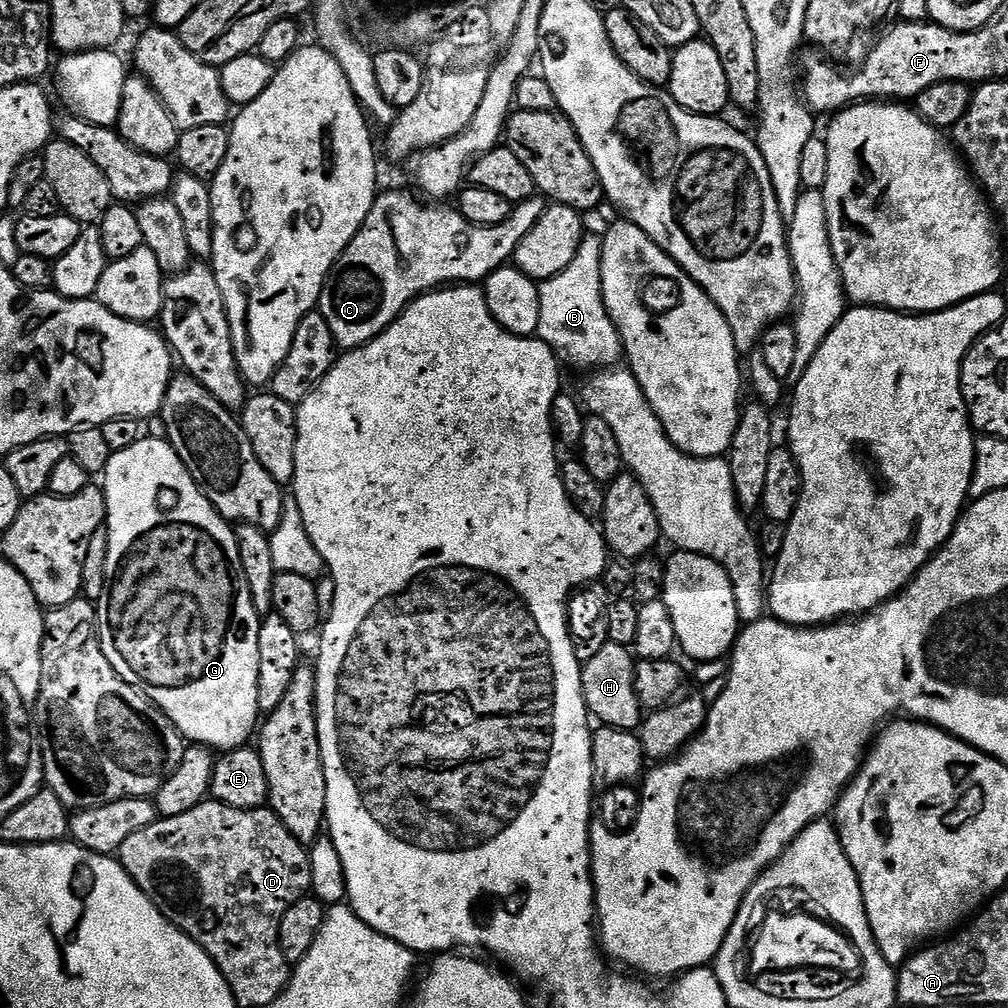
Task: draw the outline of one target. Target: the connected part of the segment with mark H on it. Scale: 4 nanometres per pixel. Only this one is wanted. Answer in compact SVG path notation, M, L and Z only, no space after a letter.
M606 643L594 658L583 661L580 677L584 701L589 713L600 719L601 725L611 728L639 729L642 723L642 707L638 694L635 692L635 672L637 661L633 653L617 644Z

